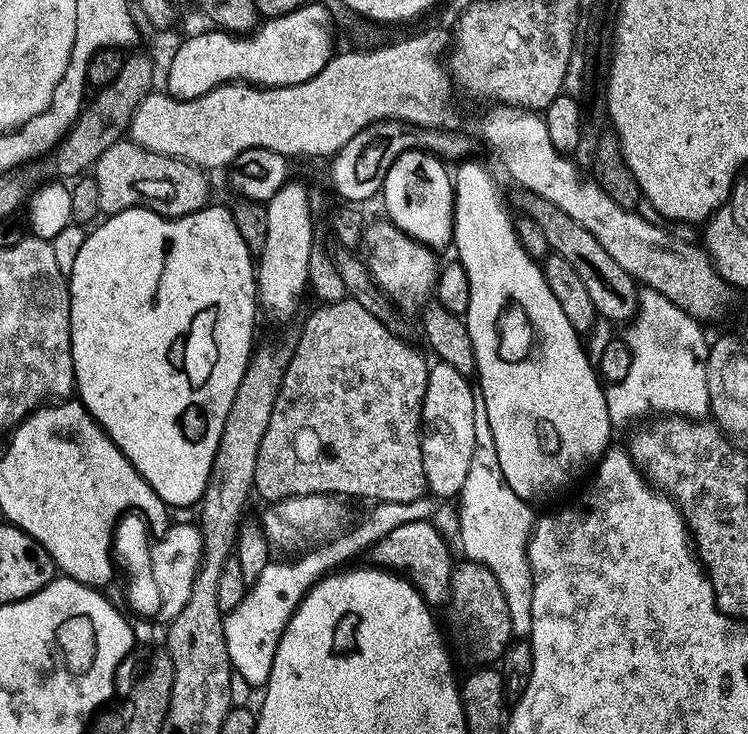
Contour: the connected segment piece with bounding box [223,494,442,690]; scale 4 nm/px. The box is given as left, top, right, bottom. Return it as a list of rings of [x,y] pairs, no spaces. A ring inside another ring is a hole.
[[[431,494],[408,503],[378,502],[373,505],[374,512],[370,513],[358,526],[348,531],[345,529],[319,543],[320,546],[308,551],[296,562],[269,560],[260,571],[258,580],[252,587],[249,587],[246,598],[234,610],[223,615],[223,636],[226,638],[227,654],[231,660],[233,673],[252,688],[258,690],[265,687],[269,680],[270,670],[273,669],[278,642],[281,641],[289,619],[294,615],[297,606],[300,605],[309,589],[324,575],[355,561],[352,559],[362,552],[367,553],[395,527],[404,526],[409,522],[433,521],[441,505],[441,499]]]

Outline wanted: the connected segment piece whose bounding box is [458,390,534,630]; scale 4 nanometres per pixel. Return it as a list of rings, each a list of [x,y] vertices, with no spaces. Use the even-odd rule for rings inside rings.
[[[474,391],[474,455],[470,457],[470,470],[458,497],[460,533],[458,543],[473,564],[486,566],[498,580],[498,586],[510,609],[510,626],[514,630],[532,627],[530,602],[532,601],[532,571],[528,565],[528,537],[532,534],[533,505],[518,498],[502,474],[498,462],[498,446],[494,446],[494,430],[490,430],[490,414],[486,414],[486,398]]]

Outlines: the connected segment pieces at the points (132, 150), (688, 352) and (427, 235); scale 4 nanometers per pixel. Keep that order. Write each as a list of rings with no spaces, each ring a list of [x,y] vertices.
[[[131,138],[120,139],[96,160],[94,175],[98,182],[98,206],[105,217],[131,208],[149,208],[160,216],[175,218],[187,216],[190,210],[205,207],[210,192],[205,169],[197,168],[186,160],[175,160],[138,146]]]
[[[641,287],[638,311],[622,332],[632,357],[626,378],[609,383],[604,390],[606,410],[613,425],[640,420],[651,412],[668,418],[704,418],[709,415],[706,366],[709,337],[704,337],[701,321],[679,308],[658,290]]]
[[[416,149],[414,151],[406,151],[401,154],[400,157],[394,162],[394,166],[390,166],[390,170],[386,174],[386,182],[384,183],[383,190],[381,192],[380,198],[381,201],[384,200],[384,208],[386,211],[387,219],[391,220],[392,224],[395,225],[396,228],[402,230],[406,233],[412,240],[418,241],[420,244],[426,245],[428,248],[433,250],[441,250],[440,248],[445,248],[452,241],[452,232],[453,232],[453,202],[455,200],[455,183],[453,177],[450,172],[446,170],[447,165],[440,160],[439,157],[436,157],[432,153],[424,152],[420,149]]]

